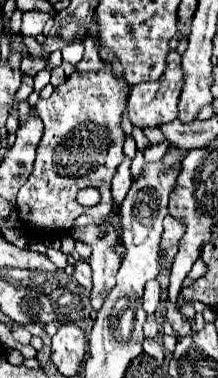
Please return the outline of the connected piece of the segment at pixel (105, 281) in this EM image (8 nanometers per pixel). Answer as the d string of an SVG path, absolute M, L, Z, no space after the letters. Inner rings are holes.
M112 214L104 220L104 224L100 226L88 226L88 228L80 228L80 230L72 230L72 238L74 240L82 240L92 248L92 256L90 256L90 266L94 272L94 288L90 294L90 304L94 310L100 310L108 292L114 288L116 284L116 272L120 268L120 258L114 254L112 246L116 244L116 232L110 226L110 218ZM106 230L108 236L98 240L98 232Z

